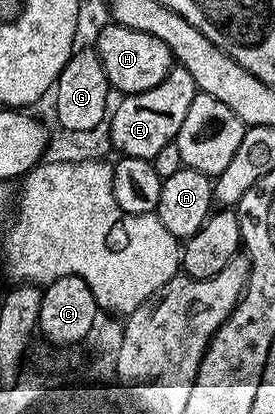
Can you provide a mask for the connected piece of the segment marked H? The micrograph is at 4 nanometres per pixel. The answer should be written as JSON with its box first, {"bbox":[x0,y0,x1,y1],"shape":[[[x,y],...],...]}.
{"bbox":[93,20,173,95],"shape":[[[114,20],[99,30],[93,49],[101,60],[101,68],[107,77],[107,85],[112,91],[120,90],[120,95],[145,92],[149,88],[157,88],[161,80],[170,72],[173,65],[171,49],[157,36],[149,36],[149,32],[141,32],[137,28],[129,28]]]}

